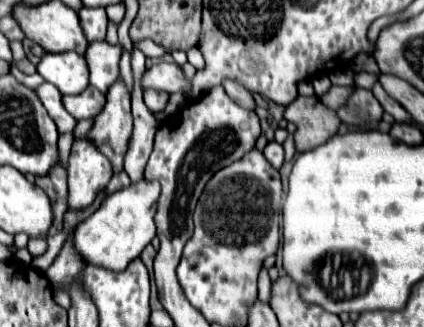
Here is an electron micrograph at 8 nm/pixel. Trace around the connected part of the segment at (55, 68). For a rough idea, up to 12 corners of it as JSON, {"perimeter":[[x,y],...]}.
{"perimeter":[[78,52],[46,54],[38,72],[62,94],[90,84]]}

